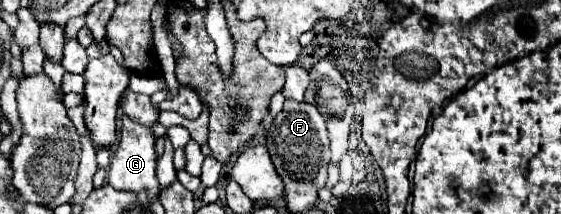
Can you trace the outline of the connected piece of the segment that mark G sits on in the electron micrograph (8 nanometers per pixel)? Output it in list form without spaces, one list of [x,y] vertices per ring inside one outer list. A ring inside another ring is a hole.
[[[122,116],[122,130],[120,130],[118,150],[112,156],[110,172],[108,172],[110,186],[116,188],[116,190],[132,190],[132,192],[148,190],[150,198],[154,198],[160,190],[160,184],[156,180],[156,160],[158,160],[158,154],[154,150],[152,128],[138,124],[134,120],[130,120],[128,116]]]

